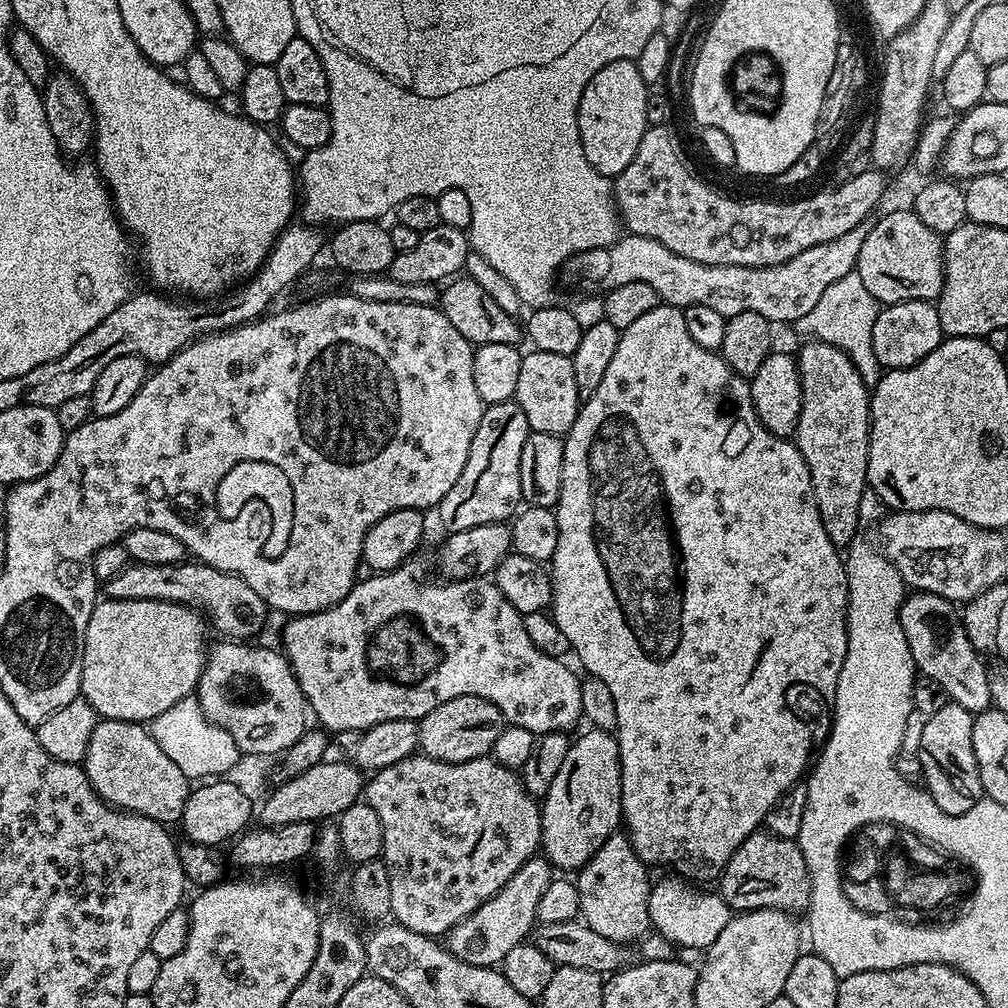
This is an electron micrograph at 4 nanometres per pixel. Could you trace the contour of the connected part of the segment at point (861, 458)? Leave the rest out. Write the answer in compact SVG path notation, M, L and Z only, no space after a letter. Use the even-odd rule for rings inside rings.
M821 340L804 342L796 364L800 368L802 410L794 443L806 458L822 526L826 526L830 542L844 550L861 527L858 502L862 502L868 483L870 388L845 352Z

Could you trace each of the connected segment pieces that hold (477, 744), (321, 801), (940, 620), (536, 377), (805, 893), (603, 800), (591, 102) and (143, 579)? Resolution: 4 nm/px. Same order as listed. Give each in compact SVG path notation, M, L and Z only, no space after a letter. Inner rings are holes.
M459 696L450 698L450 702L442 702L442 706L434 706L430 714L418 721L420 726L419 751L438 762L461 764L467 760L477 760L479 756L488 756L494 742L498 742L498 734L506 726L502 710L494 706L486 698L477 696Z
M328 758L323 764L310 766L310 770L290 778L284 784L277 785L272 790L274 792L264 800L263 827L277 828L292 822L306 822L307 824L328 822L333 818L339 818L351 804L357 803L364 791L365 773L347 759L346 761L332 759Z
M913 591L899 608L899 621L917 671L932 680L953 703L976 715L991 707L989 669L969 640L953 601L929 592Z
M525 351L522 355L522 370L518 370L518 390L514 399L518 406L522 406L522 414L526 414L531 431L563 437L570 426L574 426L574 418L580 413L582 403L578 381L574 378L572 357Z
M767 830L751 832L742 842L742 846L726 862L724 872L718 881L720 896L729 908L737 913L753 912L759 908L777 908L789 914L803 913L810 902L810 874L806 870L806 858L802 858L802 850L795 840L778 838Z
M592 728L573 739L550 790L542 797L540 842L553 869L579 870L621 827L622 770L615 735Z
M635 60L610 62L610 66L602 66L602 70L590 78L578 106L578 130L582 150L586 150L586 162L590 162L598 174L615 178L634 162L638 142L642 142L642 134L649 128L646 118L649 93L650 85L638 72Z
M185 562L182 564L129 563L118 574L103 581L102 592L109 600L165 600L187 604L199 610L221 632L221 637L236 642L248 642L264 628L264 615L270 612L267 604L242 578L218 570L209 564Z

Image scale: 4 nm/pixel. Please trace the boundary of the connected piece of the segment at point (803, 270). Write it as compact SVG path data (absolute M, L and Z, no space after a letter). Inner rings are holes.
M867 227L855 228L834 238L834 242L822 242L802 254L794 254L794 258L778 266L765 268L694 262L682 258L682 254L674 254L674 250L666 250L666 246L654 242L654 238L624 234L610 246L586 250L572 257L566 265L566 273L588 294L605 293L611 288L626 286L626 282L647 282L654 286L663 303L673 304L675 308L710 306L726 317L753 312L762 314L769 322L795 322L814 310L818 298L822 298L832 283L855 272L858 250L862 250L867 233Z

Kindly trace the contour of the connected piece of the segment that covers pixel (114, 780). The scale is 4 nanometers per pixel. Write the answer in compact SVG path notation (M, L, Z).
M101 719L90 738L90 746L86 750L82 767L92 785L96 787L96 793L119 811L132 812L136 816L145 816L162 825L172 826L179 822L186 810L190 791L188 776L182 774L178 765L167 756L166 750L162 750L162 746L154 742L151 731L143 723L134 720Z

